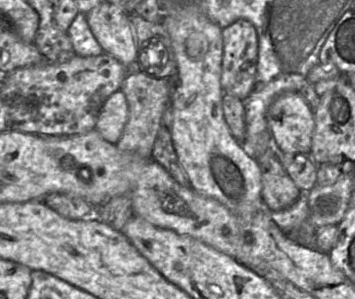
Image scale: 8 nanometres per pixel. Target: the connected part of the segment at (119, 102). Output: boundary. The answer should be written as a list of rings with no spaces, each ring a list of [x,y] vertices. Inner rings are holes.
[[[113,93],[103,104],[97,118],[95,130],[111,144],[120,140],[128,120],[128,103],[124,93]]]

